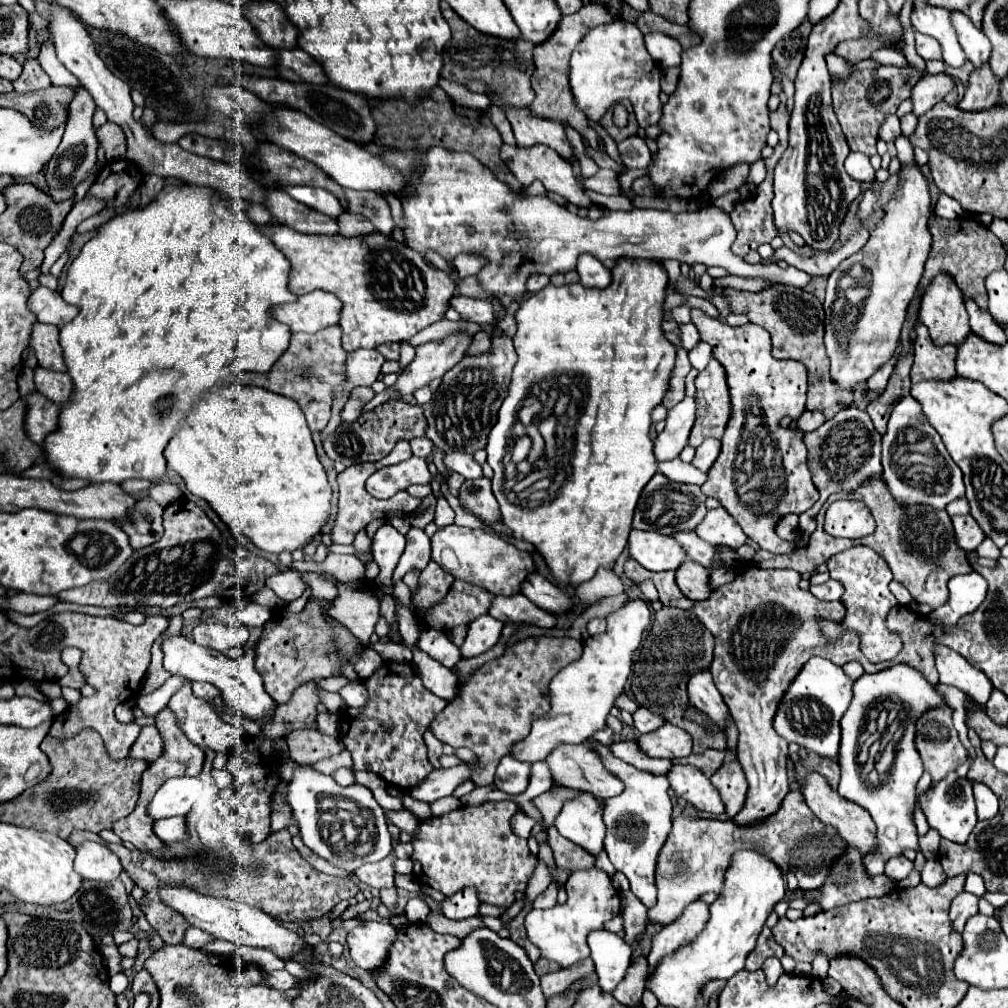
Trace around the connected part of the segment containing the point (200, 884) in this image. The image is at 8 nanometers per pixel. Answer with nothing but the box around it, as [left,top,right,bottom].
[109,830,359,944]

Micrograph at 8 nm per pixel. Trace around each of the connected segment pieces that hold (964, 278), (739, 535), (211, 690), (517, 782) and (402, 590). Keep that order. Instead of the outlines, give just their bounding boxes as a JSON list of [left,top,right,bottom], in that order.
[[919,216,1007,310],[695,508,747,550],[193,682,219,702],[495,756,531,794],[395,580,411,608]]

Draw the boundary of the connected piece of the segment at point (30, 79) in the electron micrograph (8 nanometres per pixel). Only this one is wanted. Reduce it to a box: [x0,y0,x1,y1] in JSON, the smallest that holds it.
[13,60,51,92]

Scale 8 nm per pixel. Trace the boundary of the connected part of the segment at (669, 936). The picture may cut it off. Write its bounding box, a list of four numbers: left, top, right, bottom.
[647,900,709,966]

